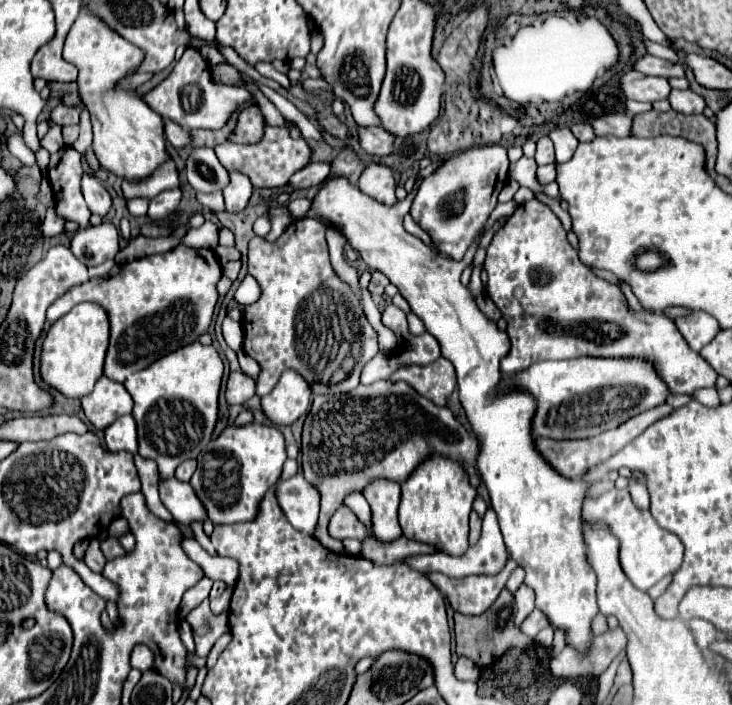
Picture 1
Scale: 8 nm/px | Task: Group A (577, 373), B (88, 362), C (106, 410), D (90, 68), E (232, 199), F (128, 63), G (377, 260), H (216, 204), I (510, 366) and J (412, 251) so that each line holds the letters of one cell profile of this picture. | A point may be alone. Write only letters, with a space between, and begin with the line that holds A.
A
B
C
D F
E
G J
H
I

